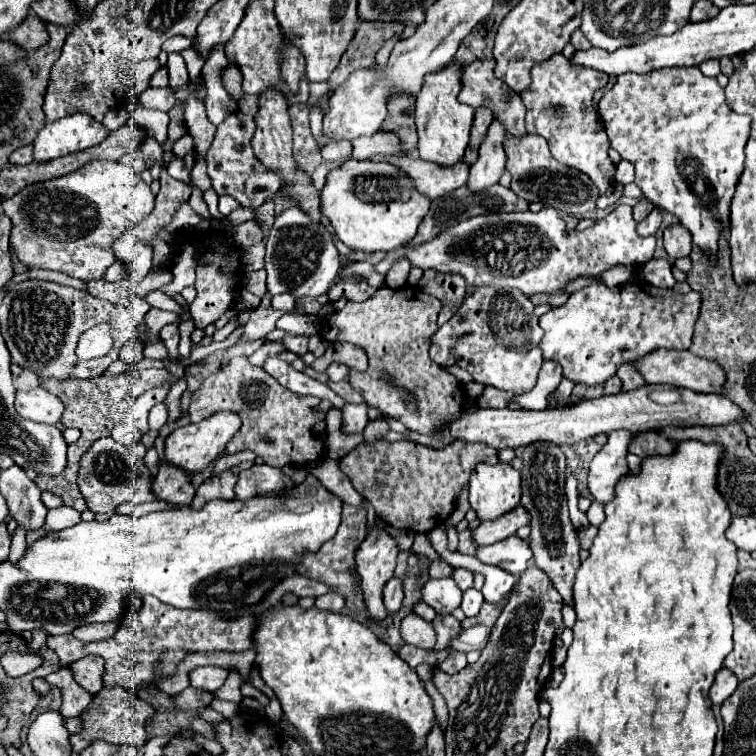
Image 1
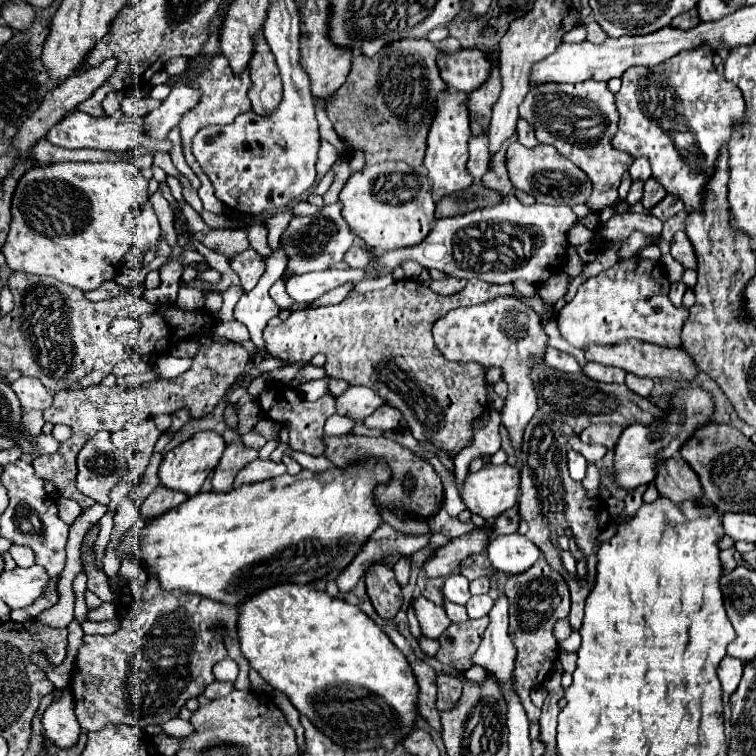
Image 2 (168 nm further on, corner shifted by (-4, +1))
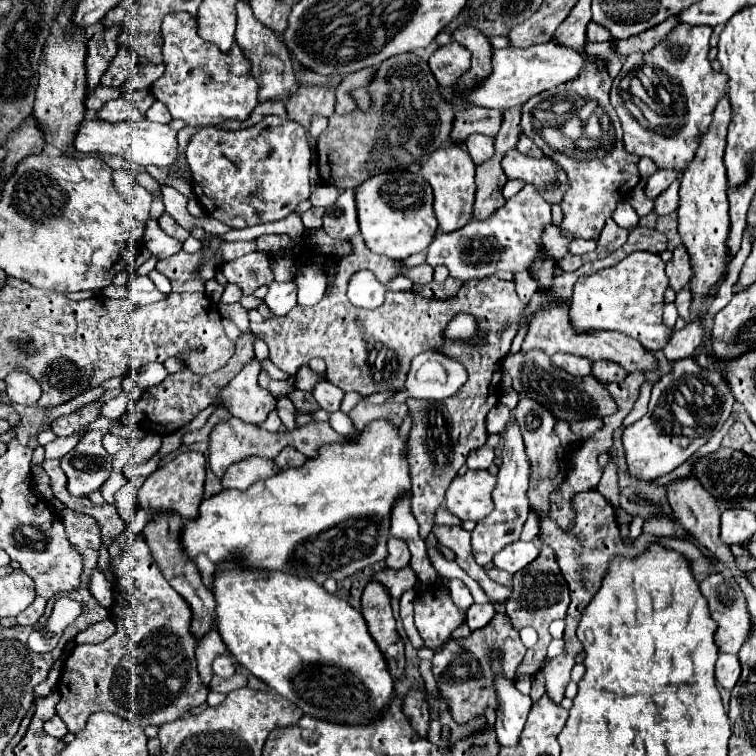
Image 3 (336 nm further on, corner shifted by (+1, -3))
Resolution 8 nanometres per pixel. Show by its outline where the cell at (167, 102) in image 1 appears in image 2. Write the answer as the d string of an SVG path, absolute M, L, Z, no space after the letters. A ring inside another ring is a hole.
M128 95L124 101L122 101L122 113L126 113L128 117L134 117L134 119L140 119L144 115L148 115L152 109L156 109L160 105L160 101L152 99L152 97L138 97L138 95Z

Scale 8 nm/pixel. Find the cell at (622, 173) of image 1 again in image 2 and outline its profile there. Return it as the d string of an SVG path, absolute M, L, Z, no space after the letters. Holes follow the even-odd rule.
M642 157L640 159L634 159L632 165L630 165L630 175L632 175L634 181L646 181L646 179L650 179L652 171L650 171L648 161L642 159Z

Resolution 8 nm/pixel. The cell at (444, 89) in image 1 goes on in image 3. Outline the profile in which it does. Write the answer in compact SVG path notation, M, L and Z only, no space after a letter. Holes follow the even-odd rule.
M447 143L443 149L437 149L433 157L421 169L423 177L433 187L435 195L435 217L439 221L439 229L443 233L457 231L465 227L473 215L473 201L475 201L475 163L471 161L469 153L455 143Z

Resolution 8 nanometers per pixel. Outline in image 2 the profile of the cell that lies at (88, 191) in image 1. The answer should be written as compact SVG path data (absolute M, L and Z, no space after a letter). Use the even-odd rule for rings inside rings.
M128 161L104 163L54 163L48 167L34 167L18 181L12 199L12 223L2 253L12 271L32 275L50 275L58 281L78 287L82 291L98 289L104 281L114 279L124 267L124 255L130 250L145 255L133 242L135 209L149 200L148 181L138 167Z

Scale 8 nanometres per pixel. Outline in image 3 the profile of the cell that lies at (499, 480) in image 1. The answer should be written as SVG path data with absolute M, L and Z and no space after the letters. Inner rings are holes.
M469 469L465 475L451 481L443 503L459 519L481 521L491 511L495 481L497 479L487 469Z

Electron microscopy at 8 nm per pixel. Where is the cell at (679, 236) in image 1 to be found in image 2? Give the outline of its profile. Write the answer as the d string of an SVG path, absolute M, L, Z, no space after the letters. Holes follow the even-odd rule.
M676 231L674 239L672 239L672 249L670 249L672 257L676 261L680 261L686 269L696 269L696 255L694 255L694 247L688 241L688 235L684 231Z

